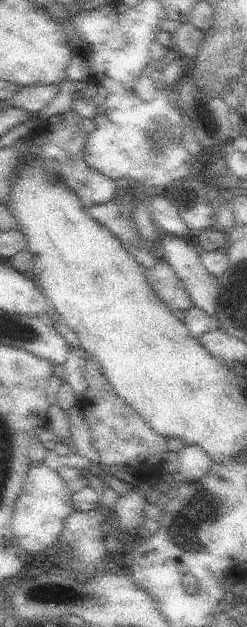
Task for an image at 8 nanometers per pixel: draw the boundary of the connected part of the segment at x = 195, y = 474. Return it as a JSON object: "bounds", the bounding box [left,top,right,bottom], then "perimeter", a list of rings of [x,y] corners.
{"bounds":[178,444,212,483],"perimeter":[[[184,444],[185,448],[178,452],[178,480],[186,483],[200,482],[211,471],[212,460],[203,448],[196,445]]]}

